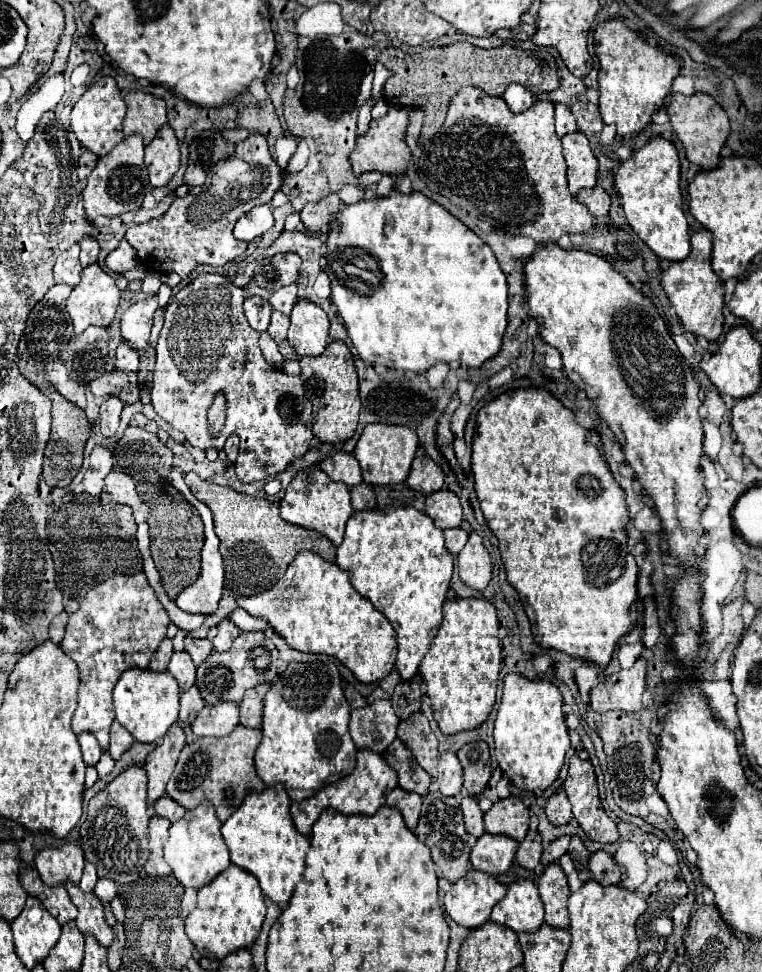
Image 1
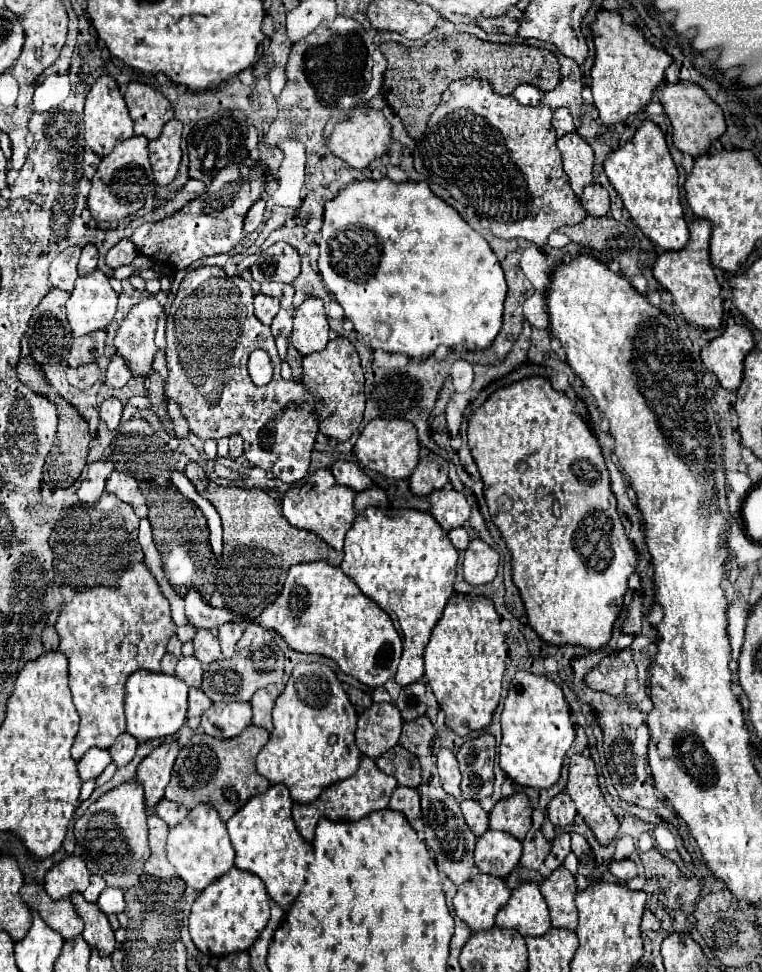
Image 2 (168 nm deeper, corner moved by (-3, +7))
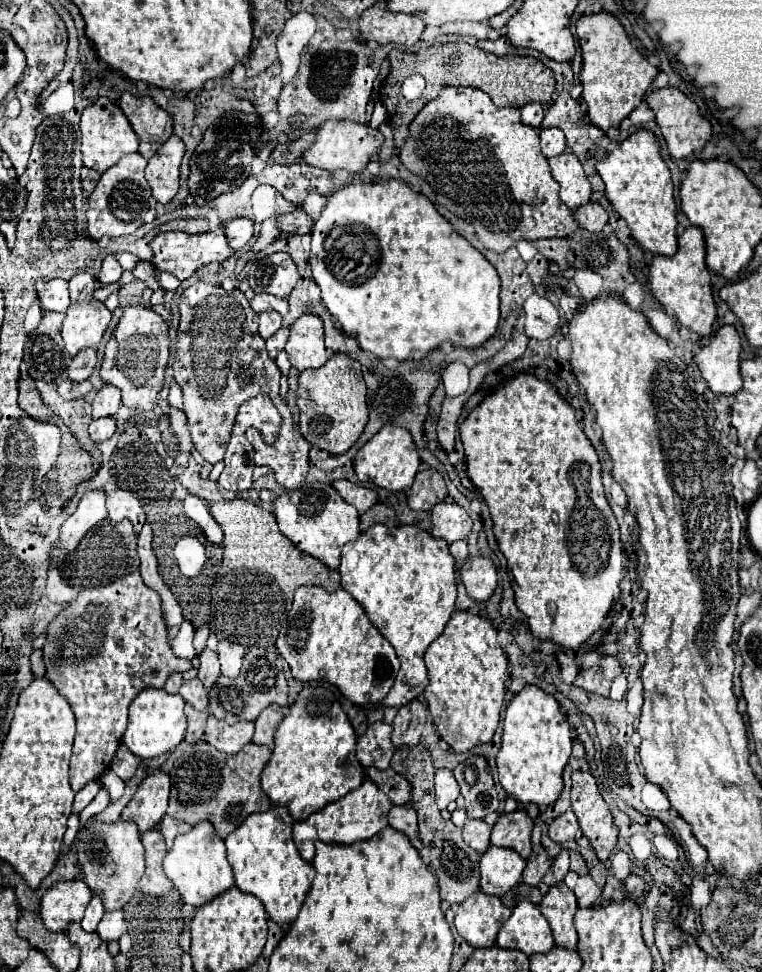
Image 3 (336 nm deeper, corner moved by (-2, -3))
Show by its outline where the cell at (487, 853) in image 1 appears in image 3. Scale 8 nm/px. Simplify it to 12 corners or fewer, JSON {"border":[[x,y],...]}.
{"border":[[491,845],[479,861],[481,891],[501,897],[527,861]]}

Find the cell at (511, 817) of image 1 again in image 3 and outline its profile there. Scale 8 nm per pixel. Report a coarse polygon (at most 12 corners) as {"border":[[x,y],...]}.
{"border":[[525,809],[503,813],[491,845],[531,853],[533,821]]}

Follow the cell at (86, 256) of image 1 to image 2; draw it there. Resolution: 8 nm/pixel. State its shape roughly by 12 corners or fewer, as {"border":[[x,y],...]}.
{"border":[[94,245],[82,249],[78,275],[90,275],[96,269],[98,251]]}

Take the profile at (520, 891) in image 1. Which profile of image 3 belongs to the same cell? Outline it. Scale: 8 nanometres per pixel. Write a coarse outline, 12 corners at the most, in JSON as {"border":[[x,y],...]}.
{"border":[[531,901],[515,905],[497,945],[525,955],[553,949],[547,919]]}

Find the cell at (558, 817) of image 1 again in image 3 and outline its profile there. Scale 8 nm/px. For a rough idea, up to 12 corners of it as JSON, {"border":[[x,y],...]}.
{"border":[[575,813],[559,815],[549,825],[549,837],[557,843],[579,839]]}

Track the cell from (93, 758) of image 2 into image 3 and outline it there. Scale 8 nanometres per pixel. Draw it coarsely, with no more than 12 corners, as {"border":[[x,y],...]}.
{"border":[[91,779],[77,791],[73,813],[81,813],[89,801],[93,801],[101,781]]}

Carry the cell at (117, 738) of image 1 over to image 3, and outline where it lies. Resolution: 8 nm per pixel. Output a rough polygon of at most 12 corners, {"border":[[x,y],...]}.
{"border":[[121,743],[111,771],[123,781],[135,773],[139,759]]}

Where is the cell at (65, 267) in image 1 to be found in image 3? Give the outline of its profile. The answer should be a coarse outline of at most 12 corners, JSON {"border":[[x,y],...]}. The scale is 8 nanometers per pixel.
{"border":[[51,279],[41,297],[45,311],[67,311],[69,285]]}

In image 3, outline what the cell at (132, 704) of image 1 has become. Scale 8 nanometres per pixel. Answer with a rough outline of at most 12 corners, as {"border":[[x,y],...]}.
{"border":[[143,689],[123,743],[137,757],[173,751],[185,735],[183,697]]}

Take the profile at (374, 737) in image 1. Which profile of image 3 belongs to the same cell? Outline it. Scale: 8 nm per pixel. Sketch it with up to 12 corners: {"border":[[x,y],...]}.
{"border":[[369,725],[357,741],[363,767],[387,769],[391,725]]}

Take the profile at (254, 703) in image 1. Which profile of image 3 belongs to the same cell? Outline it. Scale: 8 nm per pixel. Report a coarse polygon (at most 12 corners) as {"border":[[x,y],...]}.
{"border":[[265,707],[255,721],[253,743],[273,747],[275,727],[285,715]]}

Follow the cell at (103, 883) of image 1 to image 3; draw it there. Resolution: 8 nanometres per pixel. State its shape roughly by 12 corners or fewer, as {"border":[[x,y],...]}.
{"border":[[105,911],[97,927],[105,941],[119,939],[125,931],[123,911]]}

